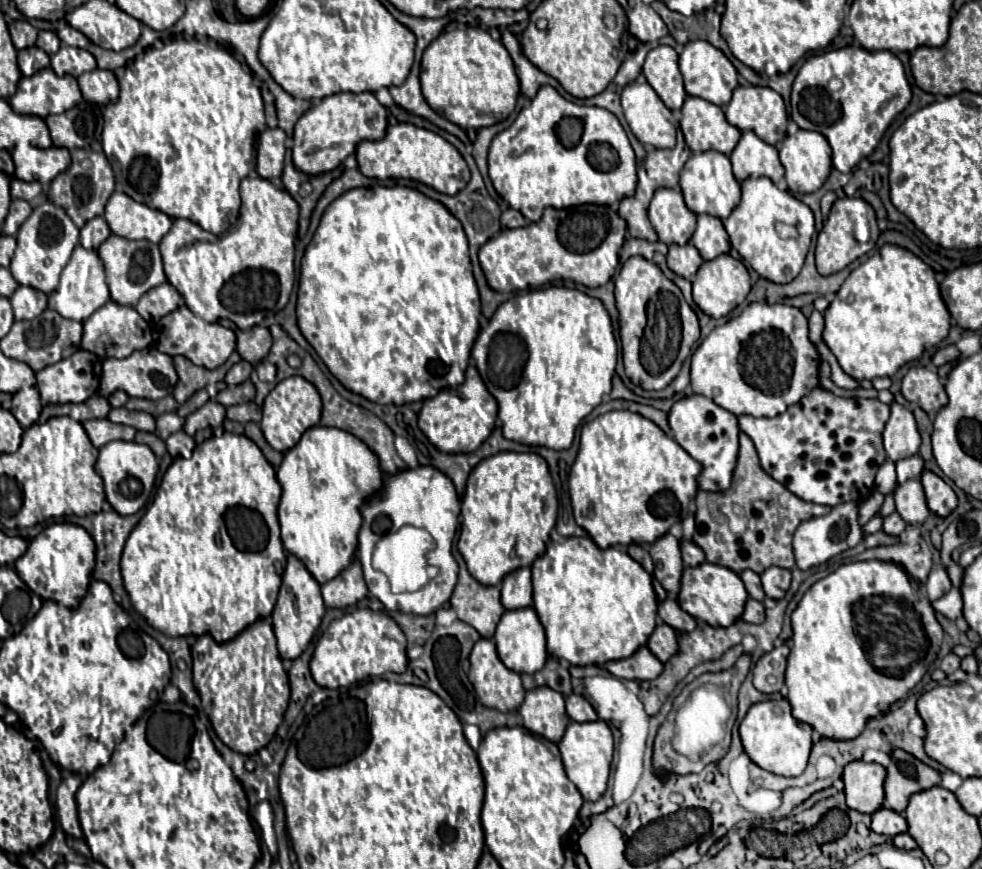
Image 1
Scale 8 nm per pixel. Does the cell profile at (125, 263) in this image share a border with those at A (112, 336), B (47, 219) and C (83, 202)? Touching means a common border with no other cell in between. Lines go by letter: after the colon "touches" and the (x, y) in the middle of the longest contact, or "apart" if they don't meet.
A: touches (121, 303)
B: apart
C: apart

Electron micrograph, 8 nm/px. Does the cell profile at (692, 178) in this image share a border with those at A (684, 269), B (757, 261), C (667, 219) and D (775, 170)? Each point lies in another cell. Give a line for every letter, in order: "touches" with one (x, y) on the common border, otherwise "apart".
A: apart
B: touches (738, 202)
C: touches (685, 202)
D: touches (732, 170)

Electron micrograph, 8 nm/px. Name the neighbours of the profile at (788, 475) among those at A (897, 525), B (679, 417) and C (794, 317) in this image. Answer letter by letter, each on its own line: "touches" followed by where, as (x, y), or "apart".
A: apart
B: touches (738, 424)
C: touches (782, 412)

